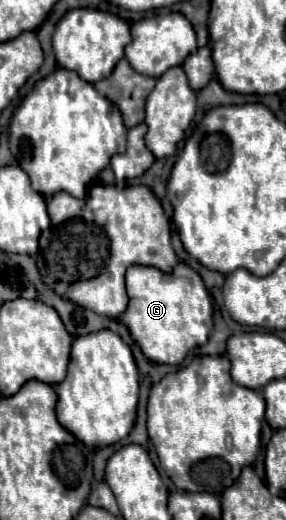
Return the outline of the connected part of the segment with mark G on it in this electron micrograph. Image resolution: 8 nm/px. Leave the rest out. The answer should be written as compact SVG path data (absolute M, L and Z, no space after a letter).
M179 262L171 272L163 272L159 268L153 266L141 266L141 264L133 264L127 268L127 296L129 296L129 306L123 312L123 316L119 318L131 332L133 340L141 346L143 354L151 360L151 362L159 362L159 364L181 364L185 360L185 356L195 348L207 342L209 332L213 328L213 304L211 304L211 296L201 280L201 276L187 266L185 262Z

